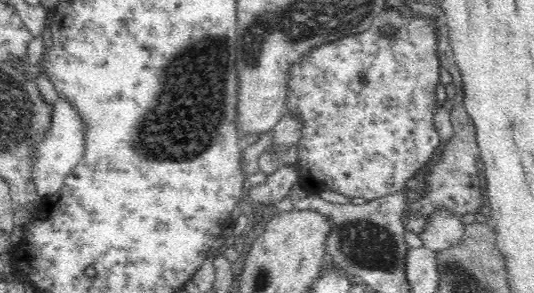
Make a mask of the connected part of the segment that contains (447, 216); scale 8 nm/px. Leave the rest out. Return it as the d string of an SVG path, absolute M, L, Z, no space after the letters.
M436 208L427 217L420 240L424 248L434 252L457 246L464 237L464 224L456 214L446 208Z

